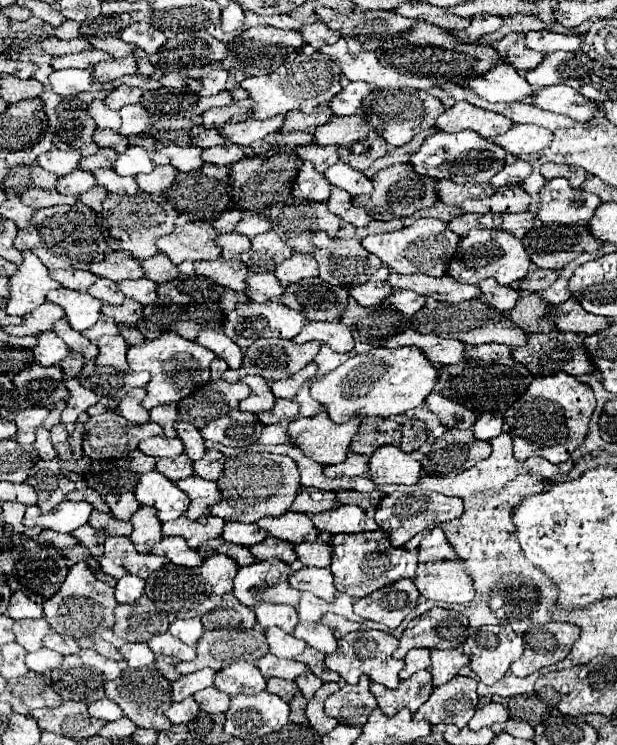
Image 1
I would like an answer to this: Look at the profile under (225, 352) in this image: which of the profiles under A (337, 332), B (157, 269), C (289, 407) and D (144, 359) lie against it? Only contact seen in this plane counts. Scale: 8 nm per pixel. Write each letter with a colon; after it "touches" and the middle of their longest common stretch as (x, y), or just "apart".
A: apart
B: apart
C: apart
D: touches (207, 347)

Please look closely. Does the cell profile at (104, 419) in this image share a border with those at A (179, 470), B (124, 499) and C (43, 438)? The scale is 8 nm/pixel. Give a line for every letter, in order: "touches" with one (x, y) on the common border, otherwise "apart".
A: apart
B: apart
C: apart

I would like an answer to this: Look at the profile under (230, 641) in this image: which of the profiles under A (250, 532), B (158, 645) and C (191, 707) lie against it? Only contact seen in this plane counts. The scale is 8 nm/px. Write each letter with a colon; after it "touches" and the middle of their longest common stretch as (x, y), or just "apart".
A: apart
B: touches (192, 659)
C: apart

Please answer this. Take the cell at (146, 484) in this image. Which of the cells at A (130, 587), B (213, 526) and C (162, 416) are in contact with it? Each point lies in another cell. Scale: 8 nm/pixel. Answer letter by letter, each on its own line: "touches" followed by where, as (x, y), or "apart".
A: apart
B: touches (174, 519)
C: apart

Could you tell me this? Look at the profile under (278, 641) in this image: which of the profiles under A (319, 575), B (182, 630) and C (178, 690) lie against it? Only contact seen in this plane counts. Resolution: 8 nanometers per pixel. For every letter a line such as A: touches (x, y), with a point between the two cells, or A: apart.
A: apart
B: apart
C: apart

